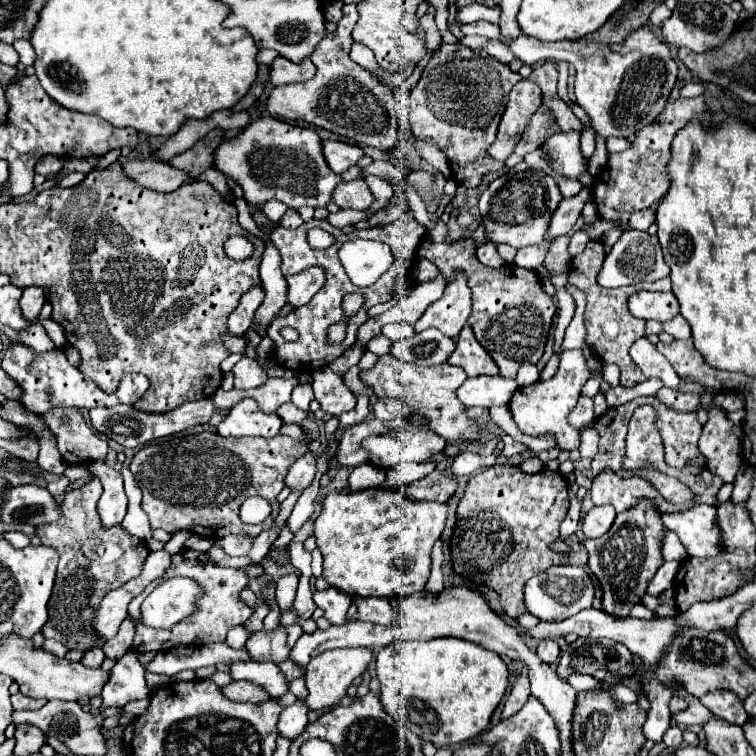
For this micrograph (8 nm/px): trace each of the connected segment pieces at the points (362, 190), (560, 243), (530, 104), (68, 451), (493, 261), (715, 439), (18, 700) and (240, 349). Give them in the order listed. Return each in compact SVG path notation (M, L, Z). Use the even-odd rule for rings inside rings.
M355 179L355 181L343 181L339 187L333 191L333 201L341 209L367 209L371 205L373 195L365 183L365 179Z
M570 234L559 235L555 237L555 241L551 241L549 249L547 249L547 257L545 257L545 265L549 269L549 275L555 275L555 273L563 273L569 269L569 253L567 253L567 245L569 245L571 239Z
M529 79L519 81L511 89L509 103L507 103L507 109L505 109L501 125L499 125L497 139L491 145L491 157L505 161L513 153L515 145L521 141L523 129L531 121L531 115L541 105L541 97L543 95L541 95L539 85Z
M57 407L42 416L45 425L57 437L57 449L67 465L105 461L107 443L91 431L77 407ZM63 413L71 417L71 425L59 425L59 417L63 417Z
M491 243L479 245L479 249L477 249L477 259L479 259L481 265L485 265L485 267L489 267L489 269L499 269L499 267L505 263L505 261L499 257L495 245L491 245Z
M703 393L701 395L701 407L707 409L709 421L703 427L699 449L705 457L705 467L719 475L725 483L733 483L737 469L741 467L741 427L733 425L727 419L727 413L717 407L709 407L709 401L713 395Z
M21 693L11 695L11 703L13 703L13 709L15 709L15 711L23 711L23 709L39 709L39 707L45 705L43 699L29 699L29 697L23 697Z
M227 335L225 345L227 345L227 349L229 349L231 353L239 353L241 357L249 357L249 355L247 355L247 343L245 343L243 337L229 337L229 335Z

